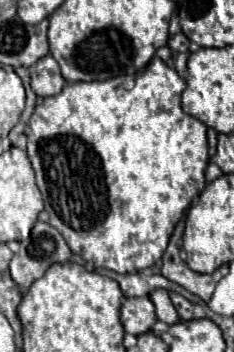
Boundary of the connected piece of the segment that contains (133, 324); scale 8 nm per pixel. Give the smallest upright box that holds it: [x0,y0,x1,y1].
[122,296,156,334]

